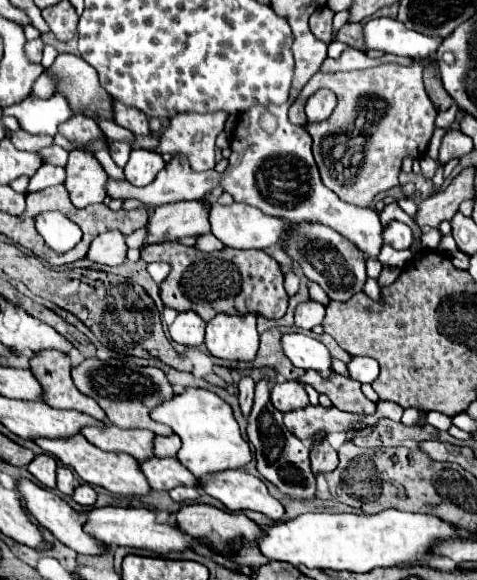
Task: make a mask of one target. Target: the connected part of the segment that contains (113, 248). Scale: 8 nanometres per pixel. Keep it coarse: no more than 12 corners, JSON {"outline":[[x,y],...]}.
{"outline":[[103,232],[87,258],[119,266],[127,246],[121,232]]}

